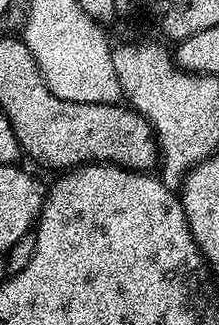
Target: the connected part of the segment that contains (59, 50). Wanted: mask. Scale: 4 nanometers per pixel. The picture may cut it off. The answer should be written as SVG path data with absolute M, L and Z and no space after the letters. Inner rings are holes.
M95 20L90 27L86 23L46 23L46 35L34 35L34 39L28 35L22 40L36 58L38 71L54 96L73 103L117 104L123 93L112 60L113 46L103 31Z

